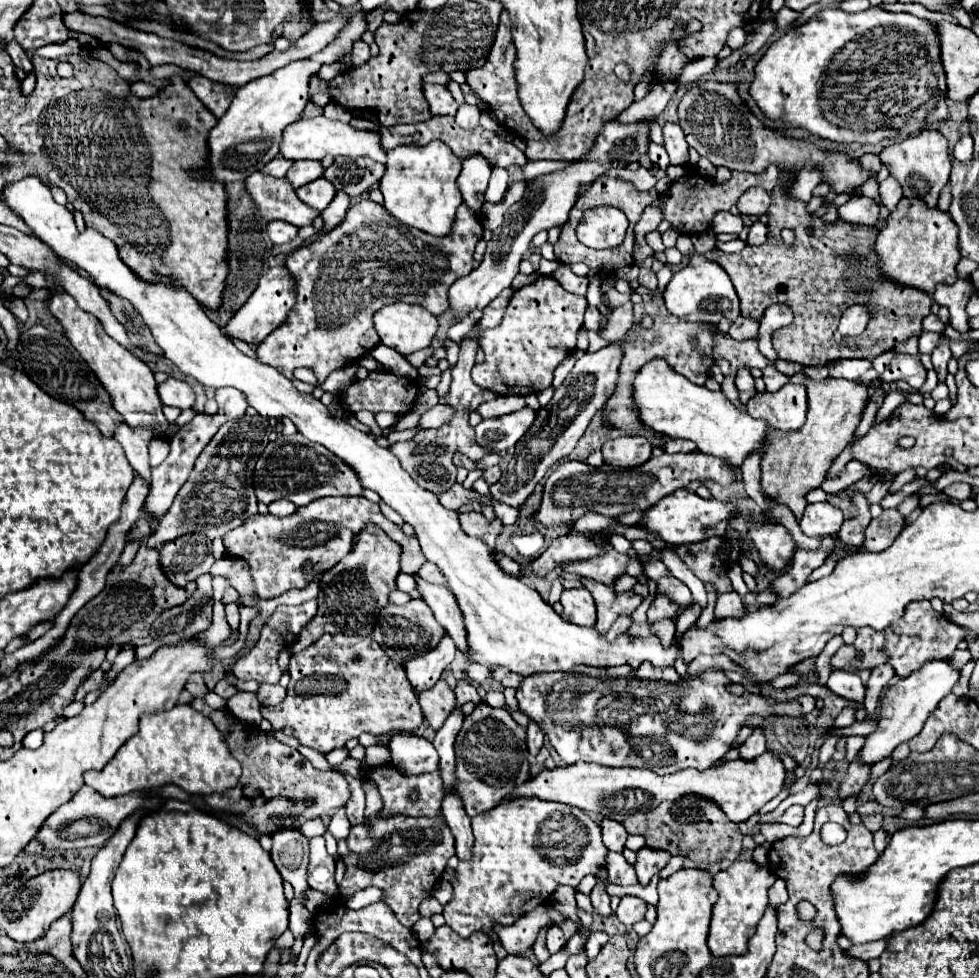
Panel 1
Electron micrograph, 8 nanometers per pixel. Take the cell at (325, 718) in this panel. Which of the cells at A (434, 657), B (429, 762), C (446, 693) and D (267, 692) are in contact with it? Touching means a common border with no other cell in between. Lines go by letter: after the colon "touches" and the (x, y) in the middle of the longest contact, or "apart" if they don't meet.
A: touches (410, 684)
B: touches (409, 732)
C: touches (421, 708)
D: touches (278, 703)

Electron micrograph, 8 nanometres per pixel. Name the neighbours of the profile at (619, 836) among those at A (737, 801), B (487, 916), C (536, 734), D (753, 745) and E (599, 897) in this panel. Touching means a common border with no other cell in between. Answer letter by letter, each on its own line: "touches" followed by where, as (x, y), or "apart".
A: touches (614, 819)
B: touches (601, 837)
C: apart
D: apart
E: apart

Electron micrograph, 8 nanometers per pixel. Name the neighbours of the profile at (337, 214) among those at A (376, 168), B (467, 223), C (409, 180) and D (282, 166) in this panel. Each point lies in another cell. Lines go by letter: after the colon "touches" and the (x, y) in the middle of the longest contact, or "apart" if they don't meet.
A: touches (345, 193)
B: touches (341, 222)
C: apart
D: apart

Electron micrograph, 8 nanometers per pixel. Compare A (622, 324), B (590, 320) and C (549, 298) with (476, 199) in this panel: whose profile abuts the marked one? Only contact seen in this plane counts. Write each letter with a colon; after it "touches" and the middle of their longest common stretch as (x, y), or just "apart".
A: apart
B: apart
C: apart

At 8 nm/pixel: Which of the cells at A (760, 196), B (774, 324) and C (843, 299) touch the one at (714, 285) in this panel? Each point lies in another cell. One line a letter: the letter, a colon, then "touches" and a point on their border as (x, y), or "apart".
A: apart
B: apart
C: touches (726, 274)

